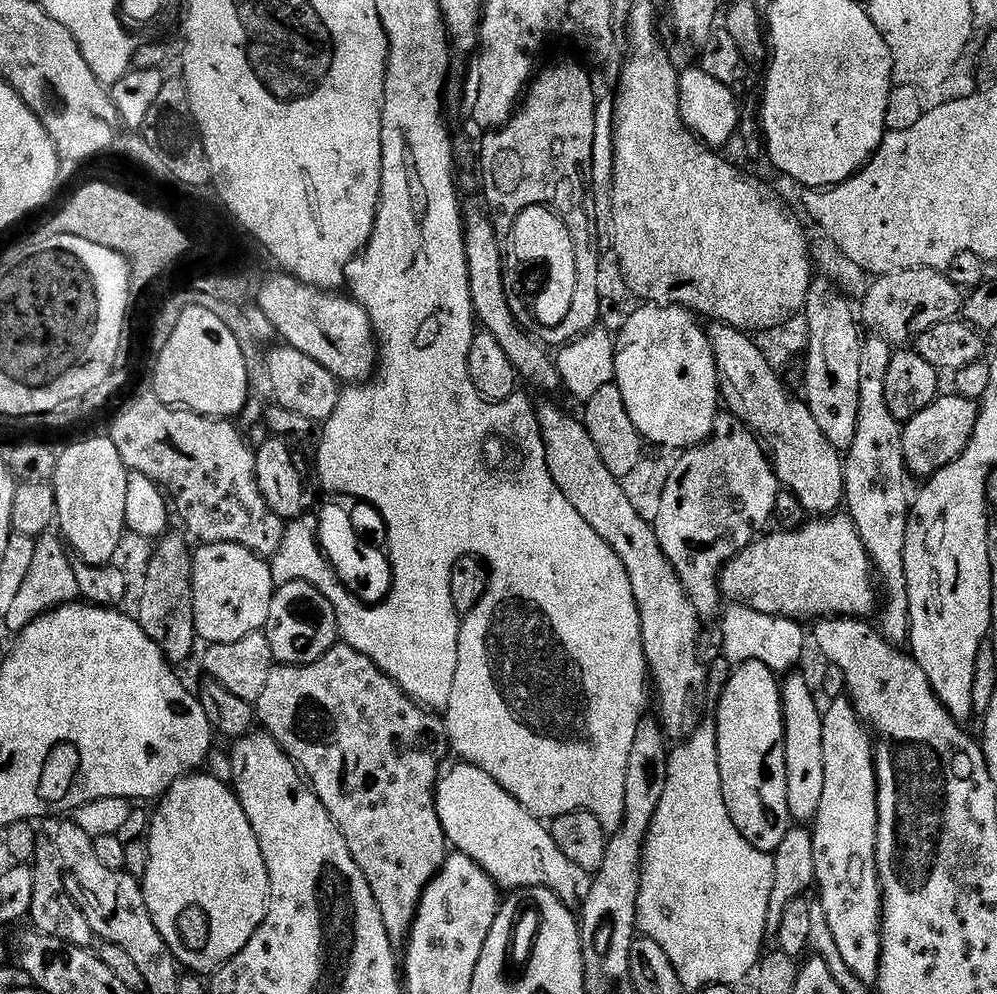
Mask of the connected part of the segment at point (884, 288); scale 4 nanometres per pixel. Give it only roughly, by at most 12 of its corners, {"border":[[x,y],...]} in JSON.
{"border":[[943,271],[875,277],[858,316],[893,346],[957,319],[962,289]]}

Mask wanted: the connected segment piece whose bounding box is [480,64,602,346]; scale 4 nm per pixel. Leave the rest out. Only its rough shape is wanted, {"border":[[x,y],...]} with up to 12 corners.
{"border":[[590,72],[535,73],[480,144],[497,236],[539,204],[570,230],[576,301],[548,346],[601,323]]}

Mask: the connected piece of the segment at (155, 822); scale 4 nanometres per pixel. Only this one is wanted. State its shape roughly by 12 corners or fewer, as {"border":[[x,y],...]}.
{"border":[[183,776],[155,808],[150,918],[211,974],[268,913],[231,787]]}

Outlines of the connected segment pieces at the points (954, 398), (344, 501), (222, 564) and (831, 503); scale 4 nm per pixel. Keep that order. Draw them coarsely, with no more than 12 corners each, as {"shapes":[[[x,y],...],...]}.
{"shapes":[[[941,394],[903,425],[904,463],[927,478],[972,437],[978,404]],[[321,491],[302,520],[323,569],[356,602],[390,602],[391,524]],[[237,544],[192,558],[196,635],[229,644],[261,631],[272,565]],[[707,325],[723,407],[813,517],[844,504],[841,449],[747,332]]]}

